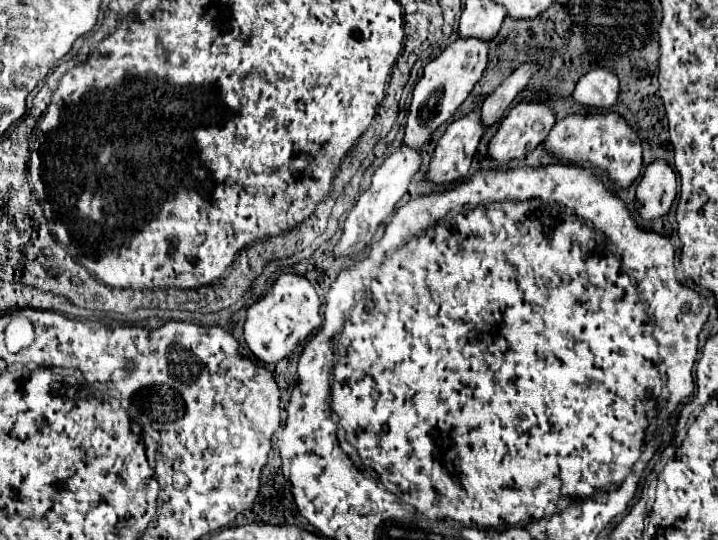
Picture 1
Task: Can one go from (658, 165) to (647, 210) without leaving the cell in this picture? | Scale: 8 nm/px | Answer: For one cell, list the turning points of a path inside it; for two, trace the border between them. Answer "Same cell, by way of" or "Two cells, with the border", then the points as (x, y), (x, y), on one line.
Same cell, by way of (652, 205)

